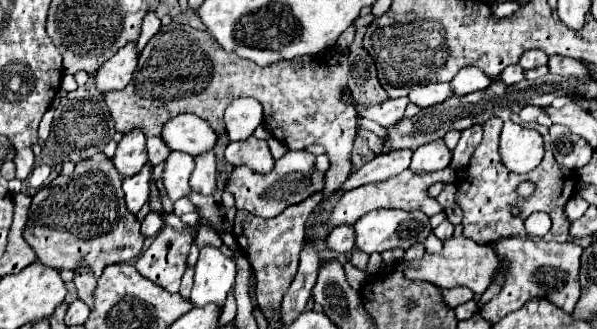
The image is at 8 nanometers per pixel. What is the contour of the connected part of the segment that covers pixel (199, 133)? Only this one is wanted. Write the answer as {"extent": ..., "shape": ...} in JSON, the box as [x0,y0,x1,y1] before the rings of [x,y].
{"extent":[160,113,218,156],"shape":[[[184,113],[170,118],[164,124],[160,138],[170,150],[198,156],[212,150],[218,136],[214,136],[214,130],[208,126],[208,122],[195,114]]]}

